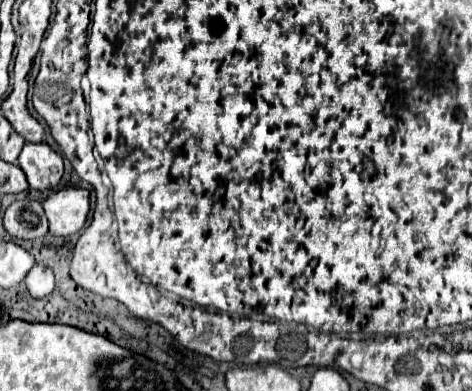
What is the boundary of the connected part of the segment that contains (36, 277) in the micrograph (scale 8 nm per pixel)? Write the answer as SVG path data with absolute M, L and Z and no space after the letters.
M35 264L31 268L31 272L25 278L27 290L33 298L43 298L49 296L55 290L55 278L53 278L53 270L41 264Z

